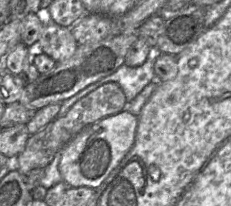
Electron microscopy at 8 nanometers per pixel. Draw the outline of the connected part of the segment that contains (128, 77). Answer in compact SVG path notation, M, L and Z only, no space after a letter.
M149 57L142 65L130 67L123 64L111 75L87 86L76 95L61 103L57 117L64 116L80 99L93 92L105 83L115 82L123 90L127 103L131 102L148 84L155 81L154 59Z

